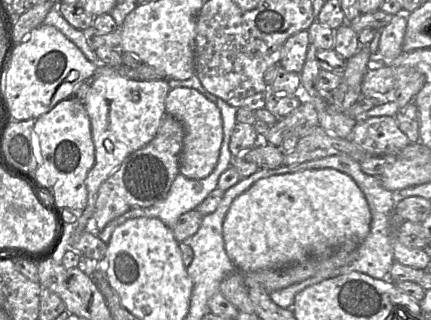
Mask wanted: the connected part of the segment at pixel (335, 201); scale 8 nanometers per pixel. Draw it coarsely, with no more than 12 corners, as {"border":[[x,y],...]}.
{"border":[[334,168],[256,181],[223,222],[242,274],[279,270],[369,233]]}

